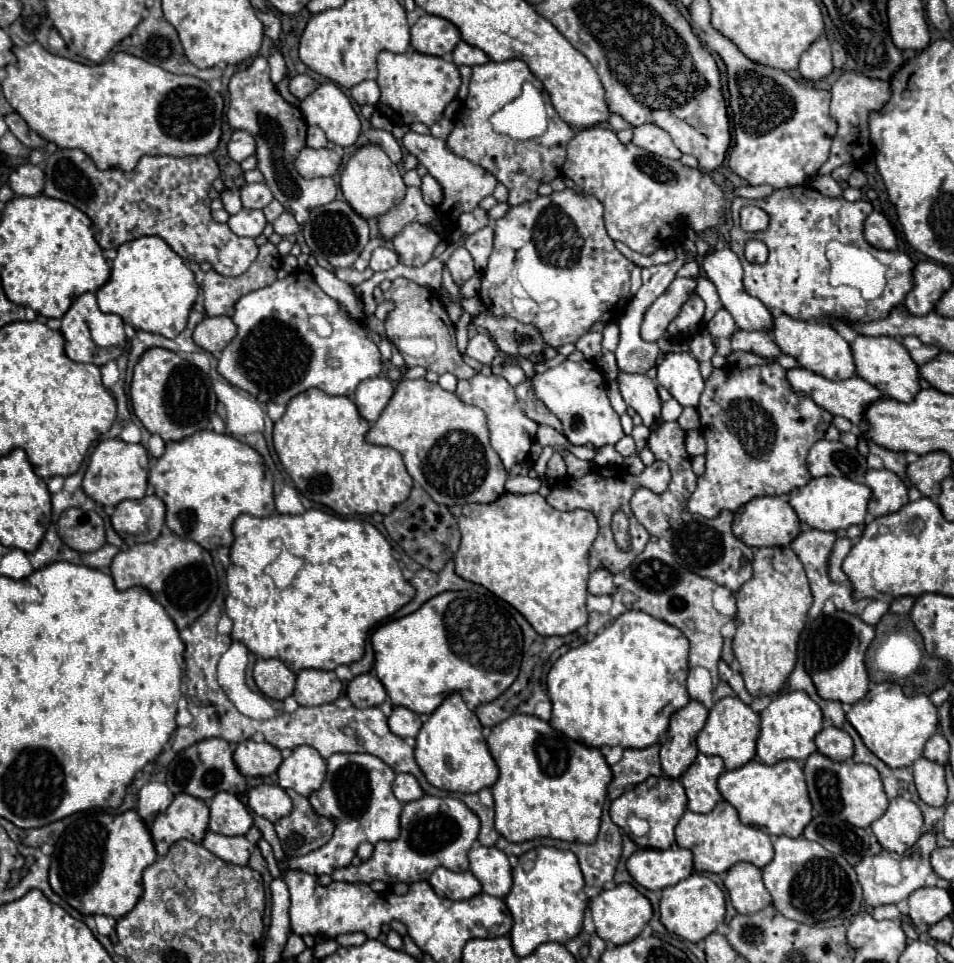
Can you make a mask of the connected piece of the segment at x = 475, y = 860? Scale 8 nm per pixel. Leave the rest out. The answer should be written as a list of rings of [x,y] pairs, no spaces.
[[[473,846],[469,852],[469,870],[481,882],[485,894],[505,898],[511,890],[511,864],[499,848]]]

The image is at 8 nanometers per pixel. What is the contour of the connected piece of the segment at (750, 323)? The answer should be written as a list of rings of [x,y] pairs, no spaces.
[[[723,248],[723,250],[709,252],[703,258],[703,272],[715,284],[723,308],[735,318],[739,328],[743,328],[743,330],[769,330],[771,328],[771,324],[773,324],[771,312],[757,298],[751,298],[743,288],[743,266],[733,250]]]

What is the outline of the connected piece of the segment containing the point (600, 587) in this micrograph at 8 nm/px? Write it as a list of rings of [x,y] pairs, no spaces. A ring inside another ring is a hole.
[[[597,568],[595,572],[591,572],[587,586],[589,586],[591,594],[611,594],[615,590],[613,574],[605,568]]]

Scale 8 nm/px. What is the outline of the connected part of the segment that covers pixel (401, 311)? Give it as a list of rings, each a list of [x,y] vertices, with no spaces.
[[[397,278],[393,280],[391,288],[383,294],[385,300],[393,302],[395,308],[389,312],[389,316],[385,318],[385,328],[387,328],[387,334],[389,332],[409,332],[409,336],[429,336],[435,340],[437,344],[437,350],[435,354],[431,356],[427,368],[437,372],[437,374],[445,374],[445,372],[451,372],[455,374],[459,380],[463,378],[471,378],[475,376],[475,370],[469,368],[463,360],[461,360],[461,354],[455,346],[455,326],[451,324],[447,312],[445,312],[445,306],[441,304],[441,300],[429,290],[429,288],[423,288],[423,286],[417,286],[415,282],[407,280],[407,278]]]

